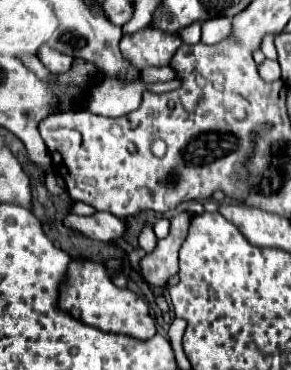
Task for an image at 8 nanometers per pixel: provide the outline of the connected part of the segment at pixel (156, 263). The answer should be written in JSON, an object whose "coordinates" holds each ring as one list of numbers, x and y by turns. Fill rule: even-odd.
{"coordinates":[[186,211,170,217,170,233,160,239,152,253,142,259,142,275,156,287,166,287,170,277,179,272,178,252,188,233,190,215]]}

